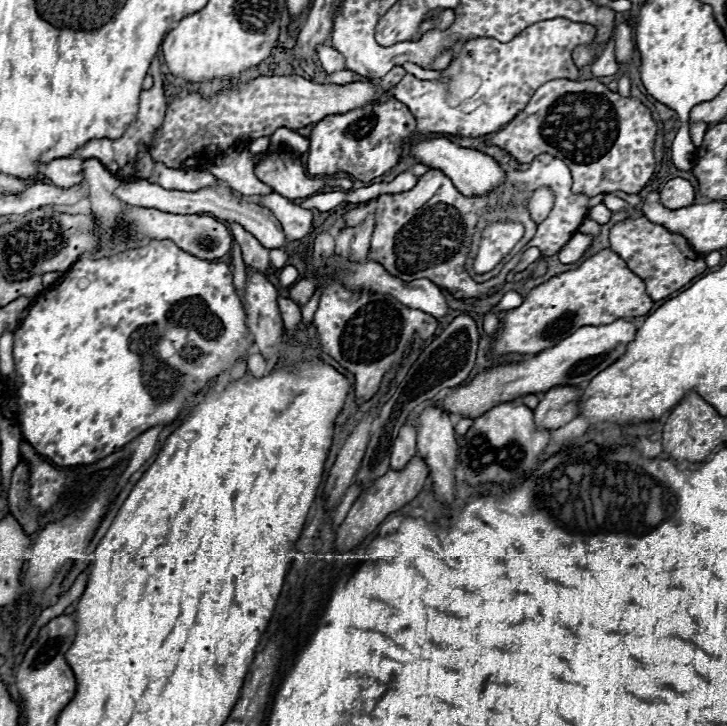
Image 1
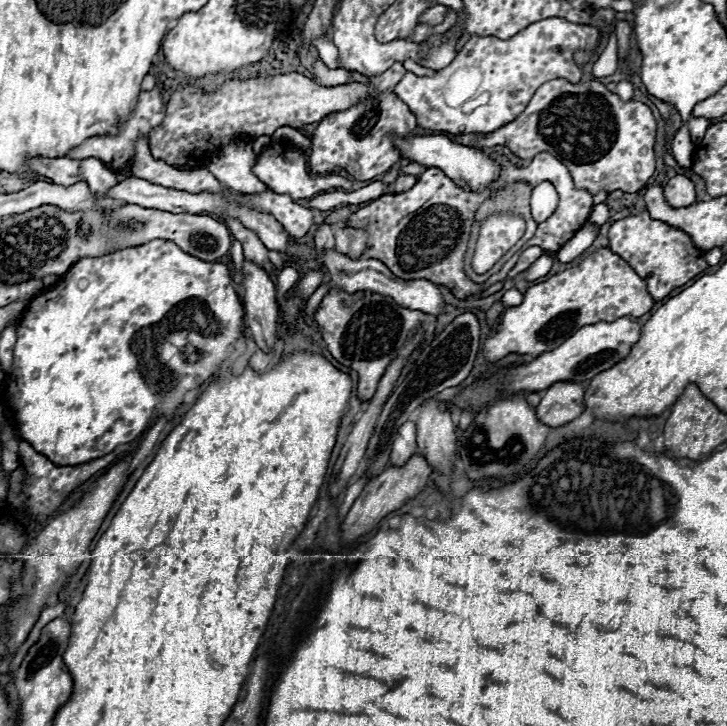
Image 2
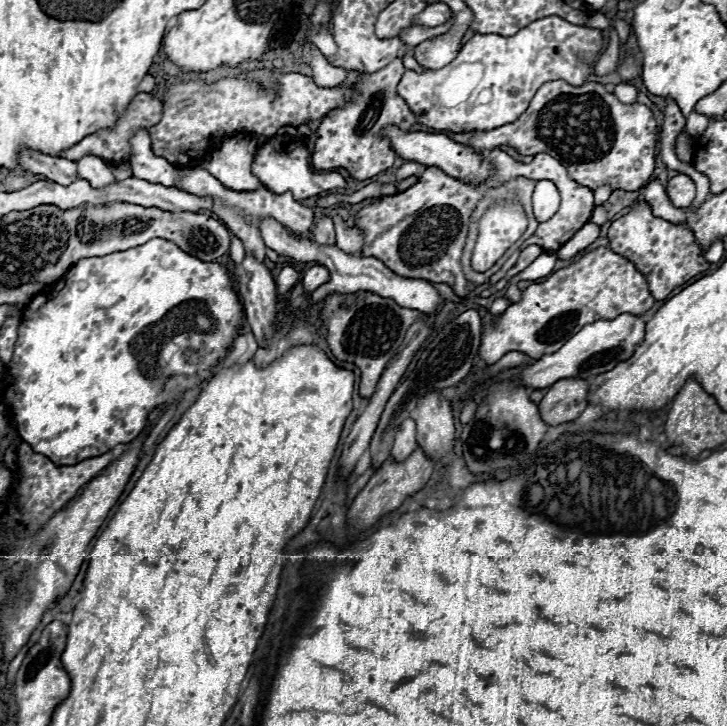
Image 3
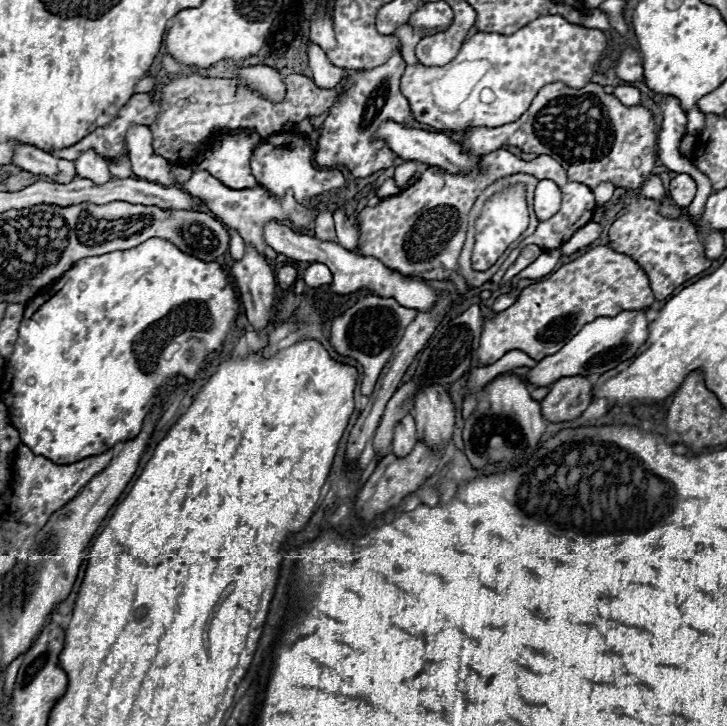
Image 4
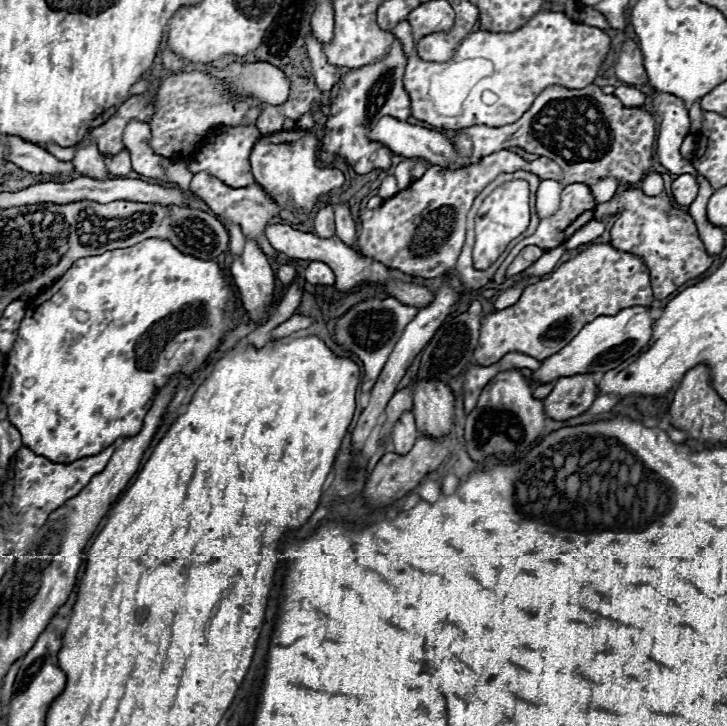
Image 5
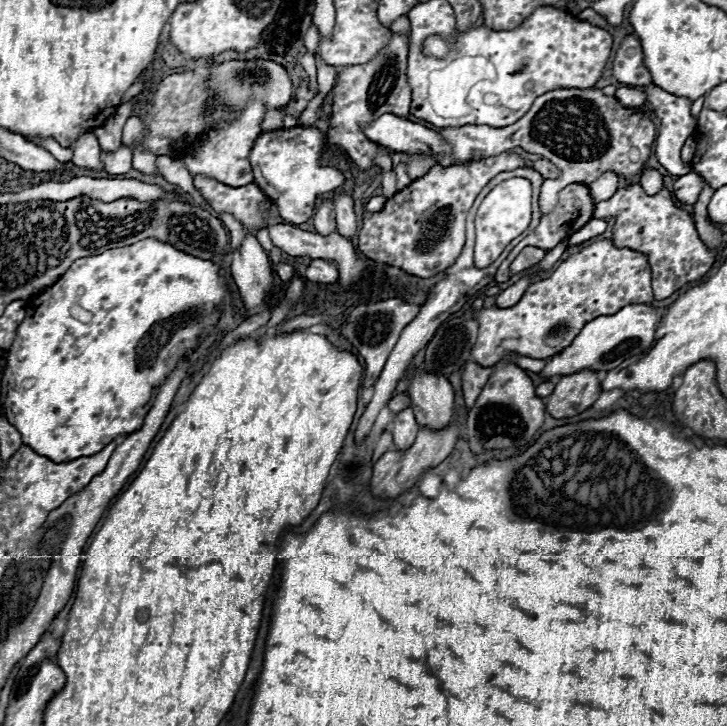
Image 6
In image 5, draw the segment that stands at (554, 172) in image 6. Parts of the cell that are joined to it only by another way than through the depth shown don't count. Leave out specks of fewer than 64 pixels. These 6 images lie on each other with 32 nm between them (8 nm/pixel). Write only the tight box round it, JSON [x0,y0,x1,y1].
[358,150,563,278]

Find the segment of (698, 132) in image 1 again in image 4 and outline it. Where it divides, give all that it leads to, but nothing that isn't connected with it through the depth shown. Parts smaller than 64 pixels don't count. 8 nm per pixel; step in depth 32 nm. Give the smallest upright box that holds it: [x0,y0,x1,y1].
[688,106,704,134]

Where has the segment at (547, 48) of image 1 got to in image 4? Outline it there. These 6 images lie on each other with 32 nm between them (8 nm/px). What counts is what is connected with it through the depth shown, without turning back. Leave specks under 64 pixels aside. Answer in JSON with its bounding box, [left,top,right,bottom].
[402,14,608,130]

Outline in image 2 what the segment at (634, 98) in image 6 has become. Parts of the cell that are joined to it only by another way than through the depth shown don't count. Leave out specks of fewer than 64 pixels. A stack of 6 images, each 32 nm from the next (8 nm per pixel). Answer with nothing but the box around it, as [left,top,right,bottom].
[616,80,634,102]

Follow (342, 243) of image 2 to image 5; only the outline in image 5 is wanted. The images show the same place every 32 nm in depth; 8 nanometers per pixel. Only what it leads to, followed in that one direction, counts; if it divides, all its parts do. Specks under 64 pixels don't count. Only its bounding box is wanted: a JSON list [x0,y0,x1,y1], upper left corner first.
[334,200,356,246]

